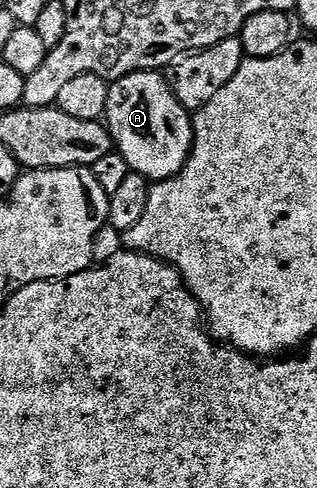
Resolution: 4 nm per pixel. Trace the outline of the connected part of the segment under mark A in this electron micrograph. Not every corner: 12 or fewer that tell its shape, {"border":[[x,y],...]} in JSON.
{"border":[[159,71],[108,85],[115,151],[149,182],[192,155],[192,116]]}

